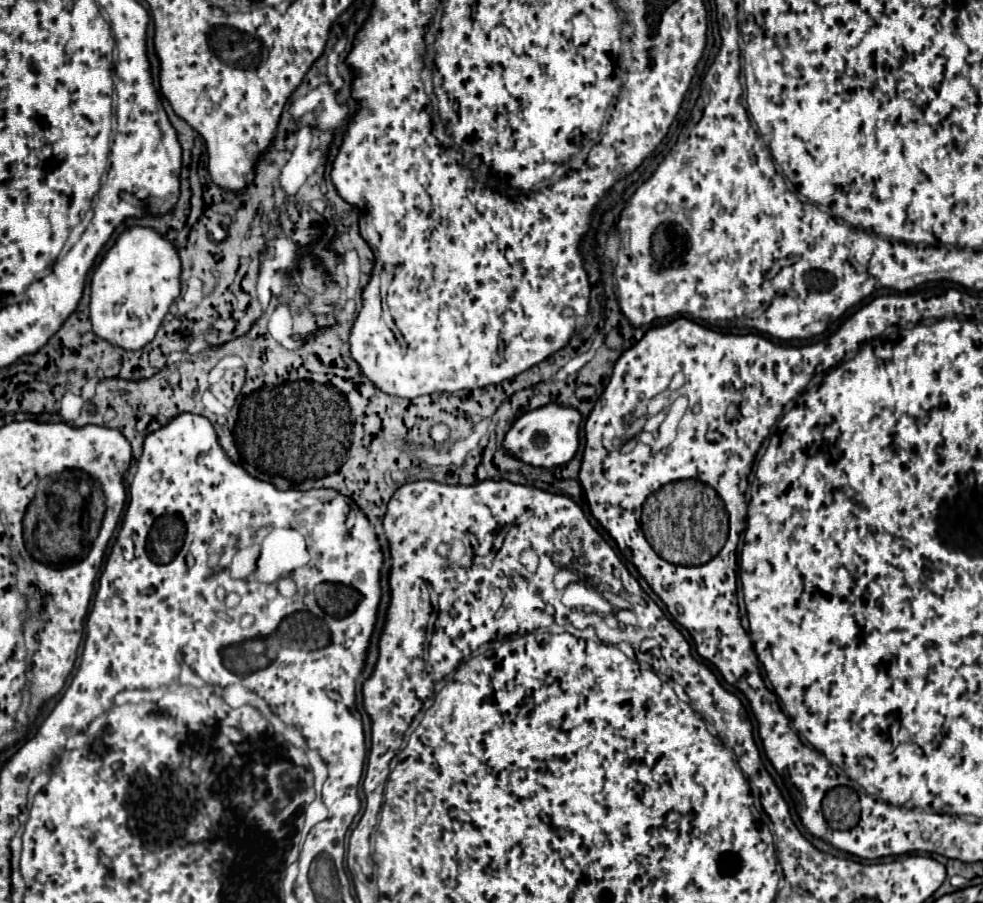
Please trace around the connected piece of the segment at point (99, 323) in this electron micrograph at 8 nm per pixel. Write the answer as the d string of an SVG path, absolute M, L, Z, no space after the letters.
M151 227L125 229L91 277L91 323L95 335L127 351L145 347L179 295L179 277L181 259L173 243Z

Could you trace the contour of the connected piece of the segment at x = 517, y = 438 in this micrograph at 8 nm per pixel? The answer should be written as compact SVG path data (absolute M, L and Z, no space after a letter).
M547 403L539 409L521 415L505 435L505 449L535 467L557 467L573 459L579 449L579 425L581 413L575 407L559 407L559 403Z

